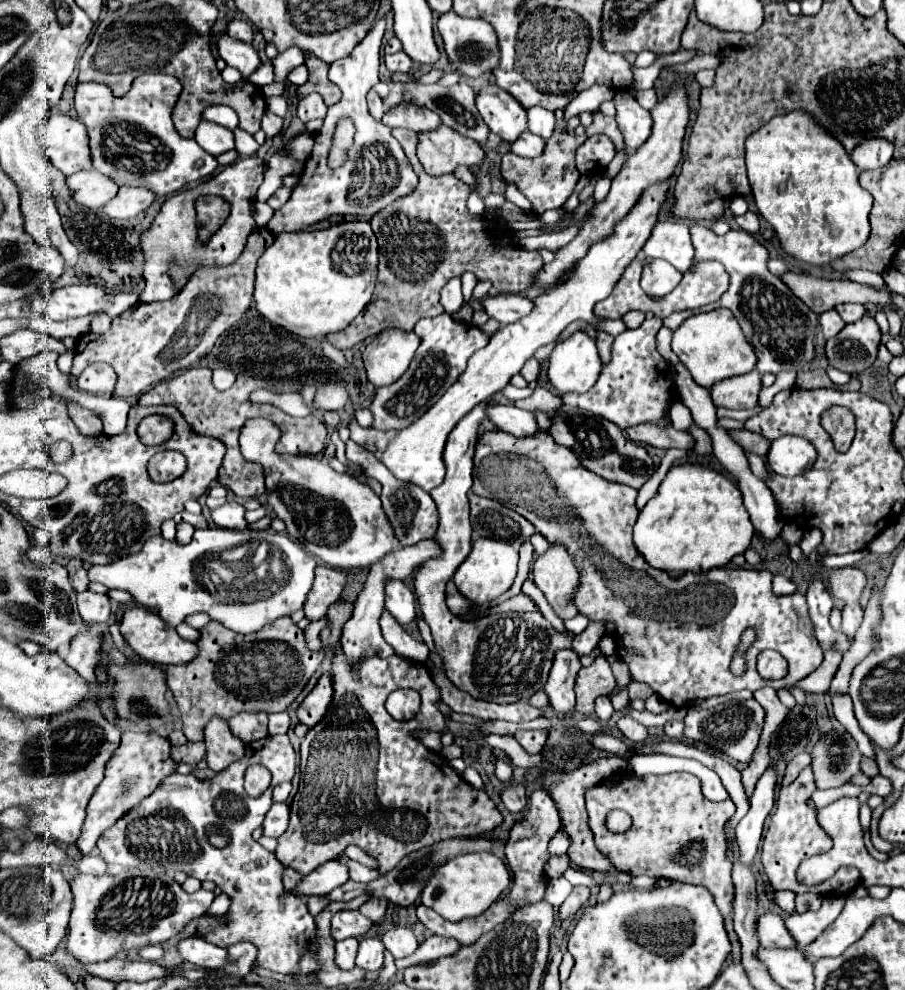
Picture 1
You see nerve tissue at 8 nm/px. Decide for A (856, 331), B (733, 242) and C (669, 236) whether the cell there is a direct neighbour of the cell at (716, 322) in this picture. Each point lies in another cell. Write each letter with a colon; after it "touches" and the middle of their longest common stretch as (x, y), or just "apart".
A: apart
B: touches (743, 333)
C: apart

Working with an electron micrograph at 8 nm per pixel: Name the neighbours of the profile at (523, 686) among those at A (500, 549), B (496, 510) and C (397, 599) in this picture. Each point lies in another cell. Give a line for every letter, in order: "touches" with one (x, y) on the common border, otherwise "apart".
A: touches (462, 561)
B: touches (468, 510)
C: touches (416, 602)

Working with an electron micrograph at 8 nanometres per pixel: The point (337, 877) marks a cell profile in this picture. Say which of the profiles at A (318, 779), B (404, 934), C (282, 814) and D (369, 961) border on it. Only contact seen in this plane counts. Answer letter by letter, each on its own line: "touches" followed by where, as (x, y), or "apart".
A: touches (317, 867)
B: apart
C: apart
D: apart

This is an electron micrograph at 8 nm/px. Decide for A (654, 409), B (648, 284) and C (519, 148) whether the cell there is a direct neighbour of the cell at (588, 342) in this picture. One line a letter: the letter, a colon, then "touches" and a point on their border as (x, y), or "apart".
A: touches (589, 388)
B: apart
C: apart

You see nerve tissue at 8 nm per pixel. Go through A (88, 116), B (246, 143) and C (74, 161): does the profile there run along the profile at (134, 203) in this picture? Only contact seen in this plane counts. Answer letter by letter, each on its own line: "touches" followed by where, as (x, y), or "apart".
A: touches (141, 187)
B: apart
C: apart

